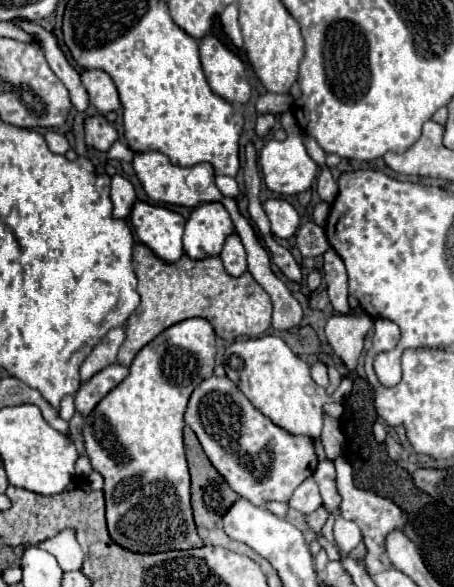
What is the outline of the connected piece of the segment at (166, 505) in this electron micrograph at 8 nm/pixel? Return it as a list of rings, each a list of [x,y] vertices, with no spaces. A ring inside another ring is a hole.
[[[188,318],[158,334],[134,358],[130,374],[112,388],[86,416],[84,444],[92,468],[104,476],[106,522],[114,542],[132,552],[166,552],[202,546],[190,510],[190,476],[186,466],[182,430],[184,410],[192,390],[212,376],[216,358],[216,332],[206,318]]]

